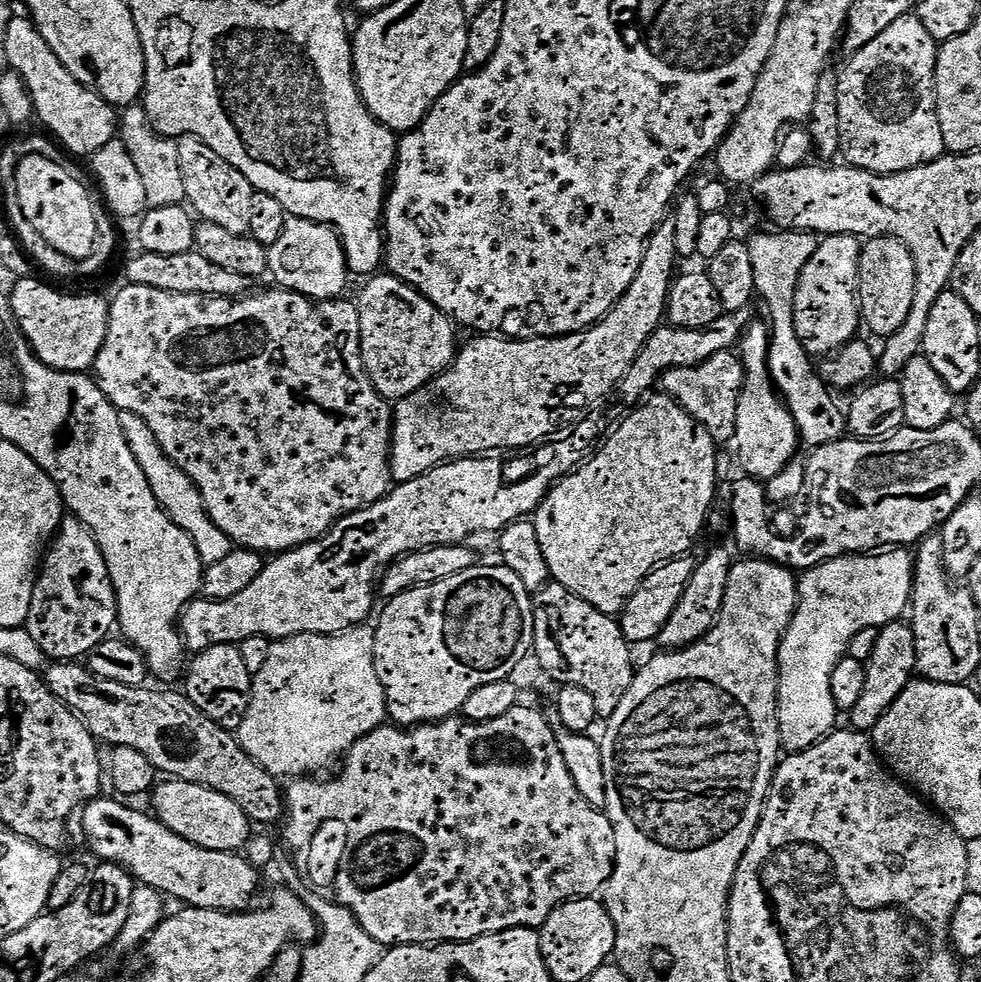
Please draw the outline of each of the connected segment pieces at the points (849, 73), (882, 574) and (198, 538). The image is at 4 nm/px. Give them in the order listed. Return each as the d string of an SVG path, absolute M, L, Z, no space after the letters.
M913 14L898 18L874 42L847 57L848 65L838 72L840 150L845 165L893 176L945 155L936 97L937 55L938 41Z
M897 546L891 550L880 550L875 554L849 554L839 556L833 560L822 562L818 566L807 569L799 577L796 585L796 609L792 615L792 621L788 623L788 629L784 631L784 637L780 639L780 649L778 650L778 666L776 673L780 676L780 682L776 685L776 717L778 718L778 726L780 727L780 747L785 753L801 752L810 746L817 744L819 740L823 740L829 732L837 727L836 716L838 717L838 709L834 706L834 694L830 694L830 674L834 674L834 666L838 666L838 662L844 657L848 650L848 644L854 638L854 634L858 634L858 630L866 630L867 628L881 629L885 624L894 624L901 619L900 616L909 611L912 602L912 561L913 553L907 547Z
M120 412L120 421L126 442L130 446L130 450L134 450L134 458L138 458L138 466L142 466L158 502L164 507L168 517L179 528L186 530L186 534L190 534L200 559L204 561L205 565L209 565L226 558L226 554L230 554L234 547L232 539L224 534L208 516L208 510L194 481L173 460L168 459L168 455L160 449L150 426L146 426L146 422L142 422L142 418L138 418L138 414Z

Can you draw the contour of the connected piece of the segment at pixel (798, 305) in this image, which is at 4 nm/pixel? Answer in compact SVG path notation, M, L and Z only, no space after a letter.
M838 234L825 236L819 241L814 256L801 274L797 292L794 294L794 328L802 346L812 358L831 357L857 339L856 331L862 328L862 309L860 306L860 250L862 244L857 237Z

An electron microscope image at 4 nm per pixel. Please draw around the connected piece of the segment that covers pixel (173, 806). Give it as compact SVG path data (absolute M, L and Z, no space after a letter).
M165 779L157 783L151 793L150 801L156 807L155 819L165 824L174 834L194 842L194 846L202 846L206 850L239 853L247 845L254 832L254 825L248 815L226 794L218 794L218 790L210 790L206 786L198 786L194 782Z

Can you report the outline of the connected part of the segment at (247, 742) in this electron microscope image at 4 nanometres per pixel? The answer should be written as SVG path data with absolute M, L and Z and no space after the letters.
M357 626L355 628L348 629L347 632L341 632L334 636L319 636L318 634L305 634L305 636L292 636L288 640L283 641L282 648L284 648L284 652L280 652L280 650L274 650L270 654L269 660L266 662L266 666L262 666L262 670L258 670L252 677L252 697L250 698L250 706L246 710L246 718L242 722L242 726L238 730L238 739L240 745L242 746L242 750L246 750L246 754L250 754L250 758L254 758L254 762L258 762L261 766L269 772L274 777L277 778L285 778L284 776L288 776L287 778L304 778L309 774L316 774L319 768L324 768L327 766L331 760L339 761L341 757L349 752L350 749L354 746L354 742L358 742L361 740L366 734L370 734L374 729L381 727L385 723L386 717L388 716L388 699L384 697L384 687L382 686L382 682L380 681L380 675L378 674L378 670L376 669L376 663L374 662L374 642L376 641L376 633L373 631L371 627L368 626Z

